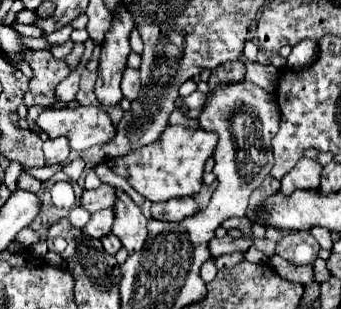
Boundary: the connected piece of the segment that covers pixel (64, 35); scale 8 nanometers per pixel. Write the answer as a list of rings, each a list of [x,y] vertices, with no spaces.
[[[67,25],[62,29],[59,29],[51,34],[44,35],[44,39],[46,39],[50,44],[52,43],[64,43],[70,39],[70,35],[73,31],[73,27],[71,25]]]

